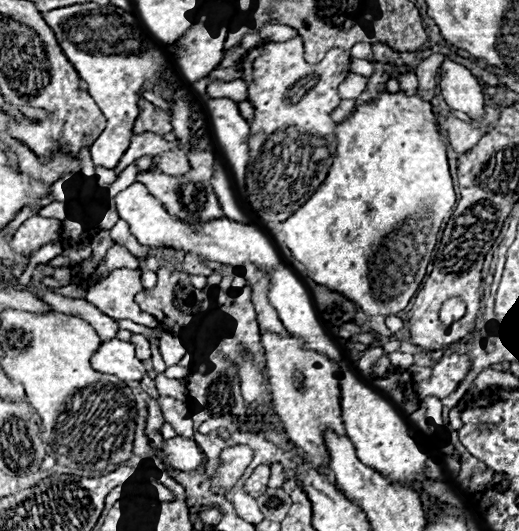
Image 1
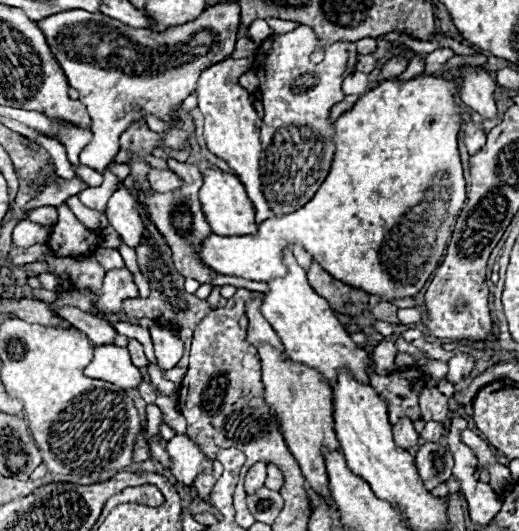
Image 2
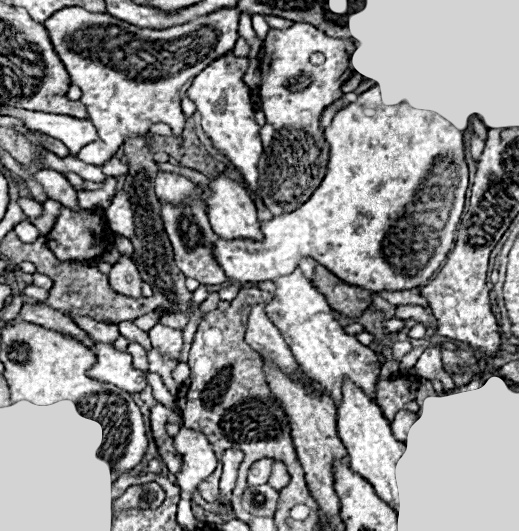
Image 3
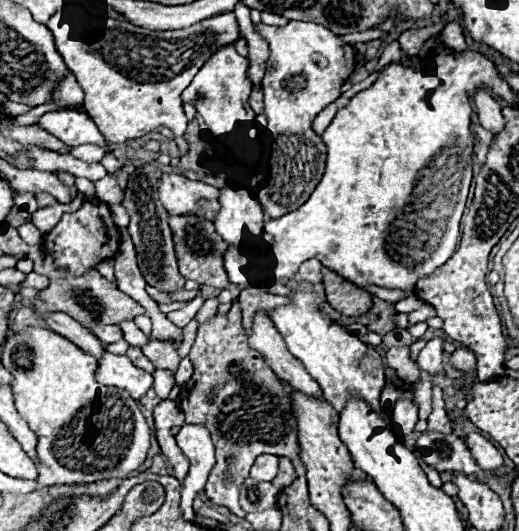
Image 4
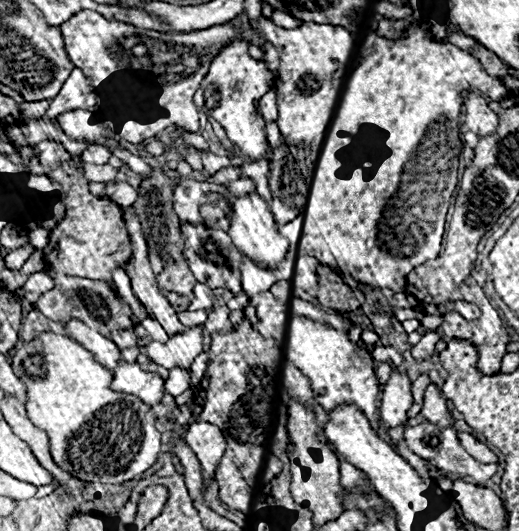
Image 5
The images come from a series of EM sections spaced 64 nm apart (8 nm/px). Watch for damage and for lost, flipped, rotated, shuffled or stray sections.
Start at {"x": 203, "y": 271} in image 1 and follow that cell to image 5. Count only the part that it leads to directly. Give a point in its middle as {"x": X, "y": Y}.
{"x": 211, "y": 255}

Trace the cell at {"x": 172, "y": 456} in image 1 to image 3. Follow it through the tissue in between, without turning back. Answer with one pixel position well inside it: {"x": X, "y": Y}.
{"x": 199, "y": 458}

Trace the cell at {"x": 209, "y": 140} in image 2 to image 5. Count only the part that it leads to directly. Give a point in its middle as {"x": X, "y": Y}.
{"x": 230, "y": 92}

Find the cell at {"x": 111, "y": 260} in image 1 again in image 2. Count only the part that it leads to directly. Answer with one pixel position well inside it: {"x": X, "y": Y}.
{"x": 110, "y": 258}

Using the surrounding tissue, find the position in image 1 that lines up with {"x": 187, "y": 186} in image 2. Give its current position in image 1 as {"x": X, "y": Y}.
{"x": 205, "y": 173}

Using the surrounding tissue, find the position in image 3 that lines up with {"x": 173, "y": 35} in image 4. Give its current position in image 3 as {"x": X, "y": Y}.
{"x": 173, "y": 35}

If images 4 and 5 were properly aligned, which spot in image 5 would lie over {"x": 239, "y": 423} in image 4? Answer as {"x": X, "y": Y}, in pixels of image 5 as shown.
{"x": 254, "y": 427}

